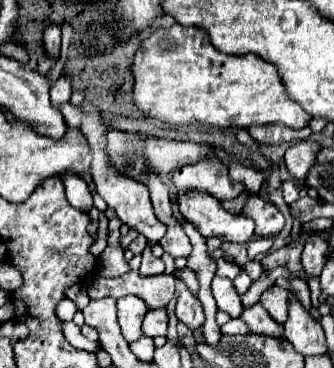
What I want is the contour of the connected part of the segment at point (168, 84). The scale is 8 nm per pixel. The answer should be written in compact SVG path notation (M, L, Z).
M174 23L168 29L156 29L142 41L132 65L132 99L144 117L172 125L200 123L206 127L242 127L282 123L300 129L310 121L304 109L288 99L276 67L262 57L228 55L212 47L210 37L198 27Z

